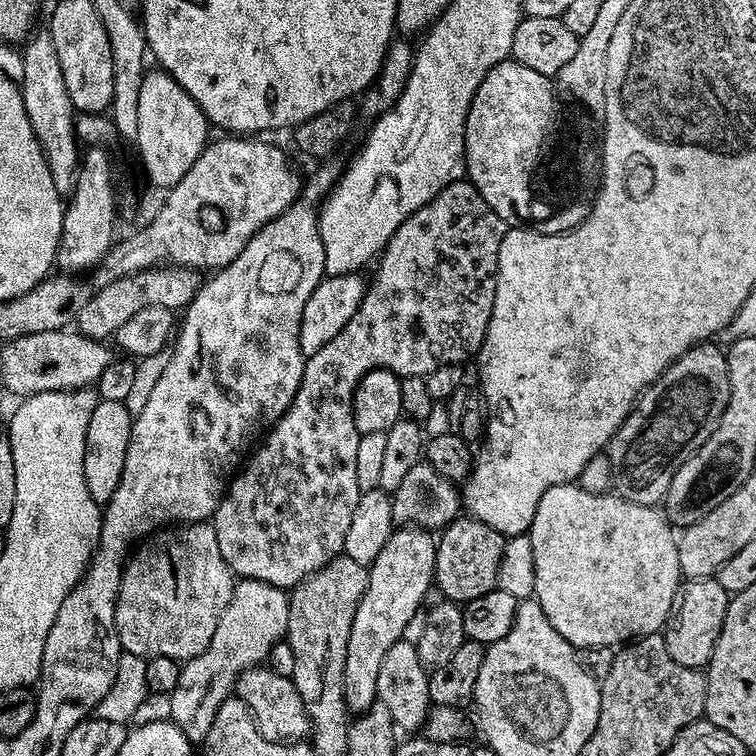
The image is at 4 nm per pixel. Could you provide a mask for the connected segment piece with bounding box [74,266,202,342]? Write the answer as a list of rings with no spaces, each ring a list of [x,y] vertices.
[[[161,266],[158,268],[146,268],[141,272],[126,274],[110,286],[102,286],[82,306],[82,310],[76,315],[75,327],[81,336],[88,336],[91,340],[107,341],[115,337],[116,331],[125,322],[134,318],[138,310],[146,310],[150,306],[162,306],[173,310],[183,310],[188,303],[198,294],[202,283],[202,276],[197,269],[181,268],[179,266]]]

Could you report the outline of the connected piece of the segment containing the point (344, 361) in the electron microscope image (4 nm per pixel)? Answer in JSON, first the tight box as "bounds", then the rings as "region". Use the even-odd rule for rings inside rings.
{"bounds":[210,178,505,590],"region":[[[467,178],[455,180],[453,184],[446,186],[430,202],[426,202],[426,206],[414,210],[414,214],[410,214],[410,218],[406,218],[406,222],[402,222],[402,226],[398,226],[398,230],[394,230],[390,242],[375,261],[376,273],[373,274],[372,280],[370,276],[367,281],[362,302],[358,306],[358,310],[354,310],[354,318],[350,318],[350,322],[346,322],[346,326],[342,326],[342,334],[338,334],[338,338],[334,338],[334,342],[326,342],[326,346],[322,346],[322,350],[318,350],[318,354],[305,359],[302,382],[298,386],[298,394],[294,394],[295,402],[284,411],[284,417],[276,421],[267,435],[263,437],[264,445],[260,449],[257,447],[247,457],[243,467],[235,473],[234,479],[228,485],[228,491],[220,500],[220,505],[216,507],[216,513],[210,517],[212,529],[218,534],[218,550],[222,550],[222,558],[226,558],[233,574],[245,580],[257,580],[266,582],[275,588],[291,590],[310,574],[314,574],[319,568],[332,561],[334,557],[343,553],[346,534],[350,531],[350,522],[354,515],[354,506],[358,506],[358,498],[361,494],[358,478],[354,474],[356,451],[358,451],[361,434],[354,426],[354,414],[352,413],[352,395],[358,382],[367,372],[372,372],[375,368],[385,368],[401,378],[406,376],[425,377],[434,370],[438,370],[438,366],[463,365],[464,360],[470,359],[471,356],[473,359],[479,353],[482,342],[486,338],[486,326],[490,326],[490,314],[494,310],[498,246],[502,246],[505,231],[504,220],[498,218],[498,214],[494,214],[494,210],[490,210],[486,198],[482,198],[482,194],[478,194],[476,187]]]}

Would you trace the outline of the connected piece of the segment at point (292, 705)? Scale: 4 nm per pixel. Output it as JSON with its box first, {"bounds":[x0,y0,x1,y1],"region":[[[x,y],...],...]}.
{"bounds":[234,666,312,744],"region":[[[257,666],[246,670],[236,679],[234,696],[250,710],[262,738],[271,740],[274,744],[304,742],[309,739],[312,723],[306,714],[302,694],[298,694],[292,677],[282,677],[269,666]]]}

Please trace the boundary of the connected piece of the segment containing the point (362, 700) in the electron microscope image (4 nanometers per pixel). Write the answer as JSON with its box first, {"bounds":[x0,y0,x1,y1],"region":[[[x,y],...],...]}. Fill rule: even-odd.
{"bounds":[344,526,437,714],"region":[[[400,526],[393,531],[392,537],[382,546],[382,554],[374,558],[374,562],[368,568],[368,581],[366,582],[366,594],[362,594],[362,602],[358,602],[358,610],[354,610],[354,626],[350,626],[350,642],[346,642],[346,670],[344,671],[344,697],[349,713],[359,714],[366,711],[372,704],[377,703],[378,694],[378,673],[382,667],[382,661],[386,659],[386,654],[394,642],[405,639],[408,627],[412,624],[412,619],[416,616],[416,611],[420,608],[420,603],[428,596],[428,591],[433,591],[436,578],[436,545],[437,537],[427,528],[414,528],[411,526]]]}

